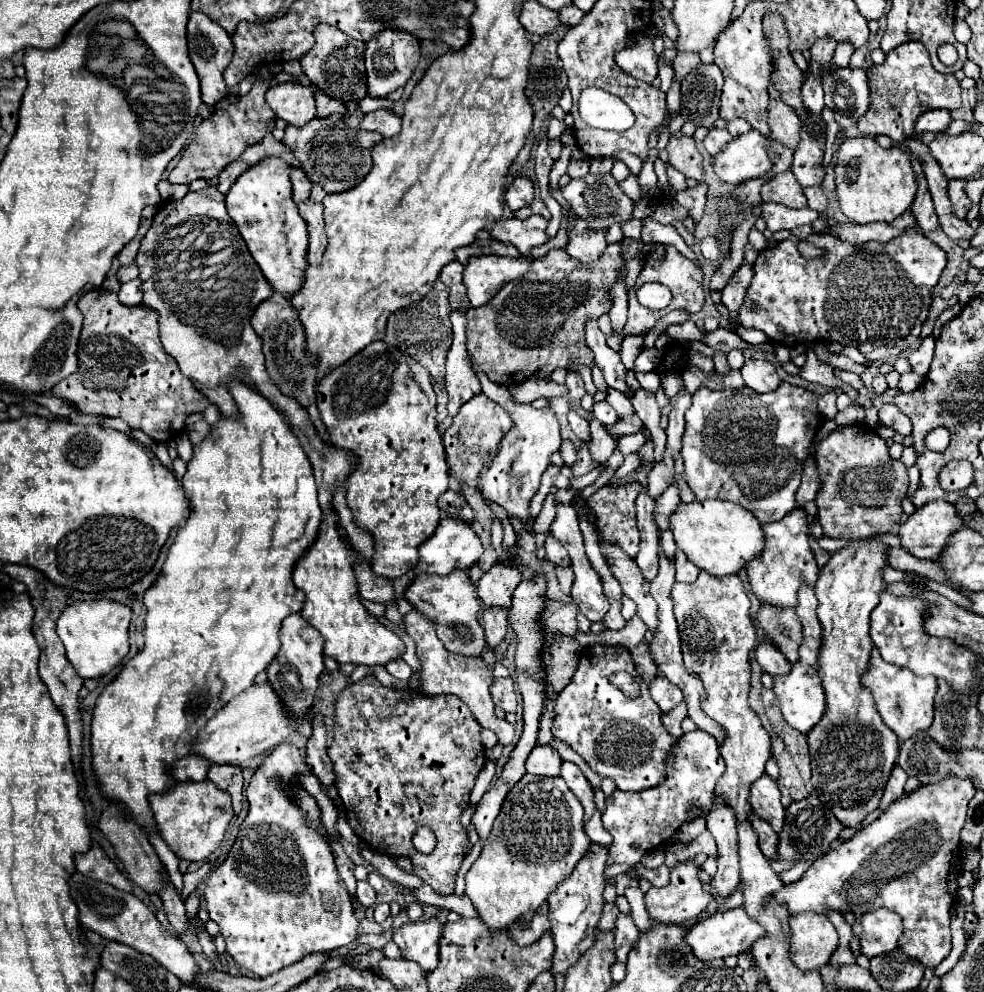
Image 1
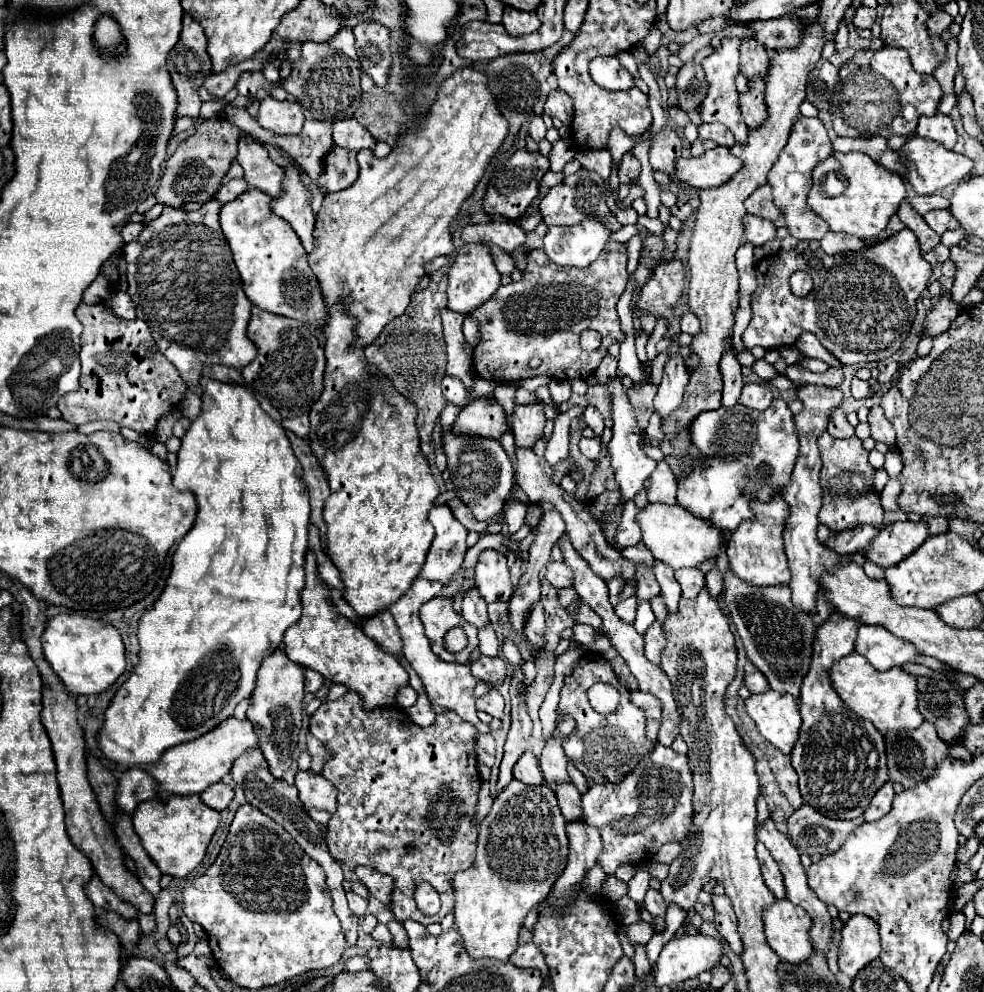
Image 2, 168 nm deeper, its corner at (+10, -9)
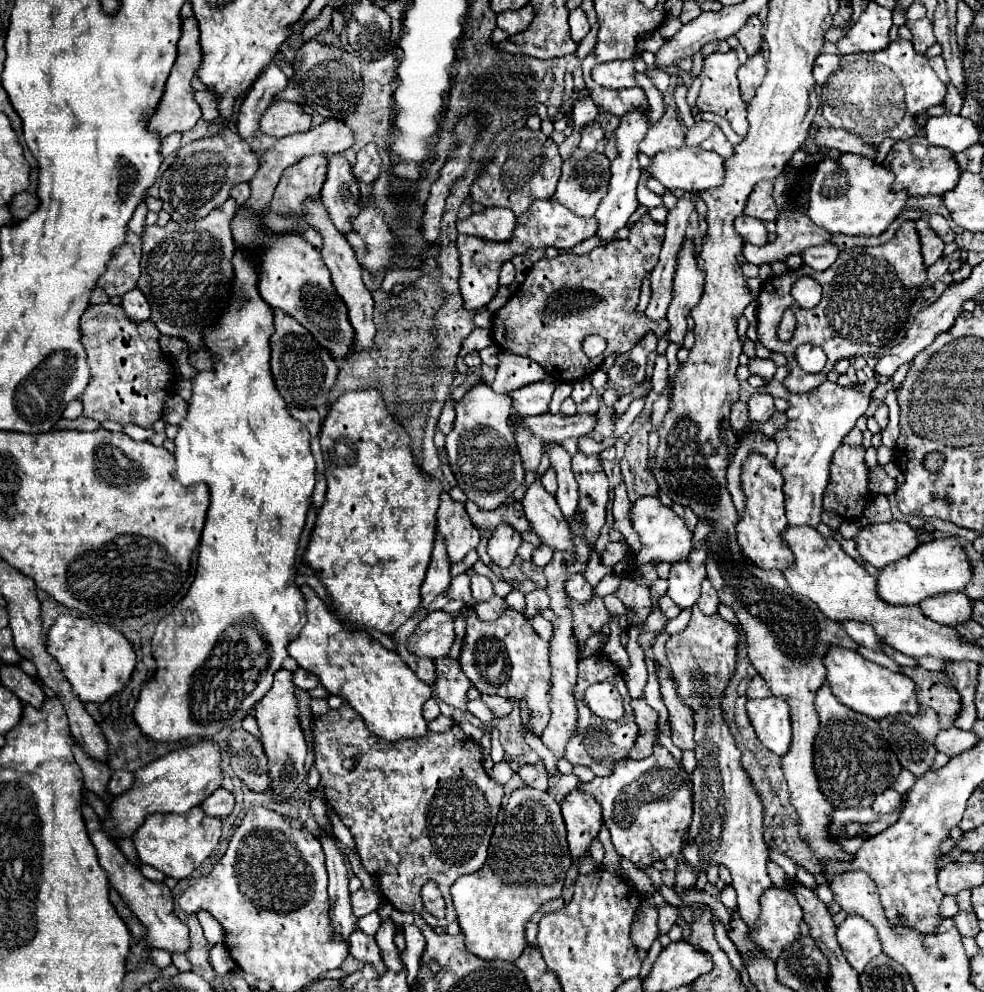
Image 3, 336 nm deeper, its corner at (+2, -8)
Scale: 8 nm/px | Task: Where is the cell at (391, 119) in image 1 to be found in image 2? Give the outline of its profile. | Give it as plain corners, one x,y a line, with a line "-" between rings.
343,119
343,121
335,121
331,125
331,137
335,141
335,145
349,149
349,151
361,151
361,149
373,149
375,147
375,139
369,137
369,133
365,133
365,129
361,129
357,119

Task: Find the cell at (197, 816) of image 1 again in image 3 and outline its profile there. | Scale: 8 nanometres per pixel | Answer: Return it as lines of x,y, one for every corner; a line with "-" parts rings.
197,806
187,814
149,814
135,830
133,842
143,864
161,870
165,876
185,878
215,850
219,836
221,820
217,820
217,816
205,816
201,806

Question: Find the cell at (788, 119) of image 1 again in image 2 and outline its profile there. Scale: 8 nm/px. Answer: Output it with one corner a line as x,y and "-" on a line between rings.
759,77
749,79
749,91
739,95
739,107
743,113
743,119
749,129
761,125
765,121
765,103
763,103
763,87
765,81

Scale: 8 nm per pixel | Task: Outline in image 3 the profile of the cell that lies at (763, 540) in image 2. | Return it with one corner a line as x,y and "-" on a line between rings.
751,454
743,462
743,474
741,474
741,488
745,494
745,514
737,524
737,542
753,564
757,564
763,570
787,570
793,568
793,552
789,544
783,540
783,532
787,528
787,518
785,518
785,508
783,508
783,480
781,474
765,456
761,454

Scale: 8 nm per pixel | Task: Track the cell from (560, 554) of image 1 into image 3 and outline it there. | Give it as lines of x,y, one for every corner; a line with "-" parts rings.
573,574
565,582
565,592
567,592
569,598
573,598
573,600
577,600
581,604
593,596
593,588
591,588
591,584
587,584
583,574

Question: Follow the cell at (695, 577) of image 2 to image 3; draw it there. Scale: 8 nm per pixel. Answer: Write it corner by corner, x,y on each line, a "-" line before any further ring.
705,578
703,584
701,584
701,596
699,596
699,600
697,600
697,606
699,606
701,612
705,612
705,614
713,614
713,612
717,612
719,598
717,598
715,588
709,584
707,578

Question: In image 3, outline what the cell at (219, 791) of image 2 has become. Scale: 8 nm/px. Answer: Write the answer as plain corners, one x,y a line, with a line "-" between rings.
217,788
209,798
203,800
201,808
211,816
225,818
233,810
233,794
229,790
225,790
225,788

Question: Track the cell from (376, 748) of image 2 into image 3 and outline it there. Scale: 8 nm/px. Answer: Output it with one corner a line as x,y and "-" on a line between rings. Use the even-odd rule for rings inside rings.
343,704
341,708
337,710
329,710
327,716
323,716
321,720
315,722
313,726
313,750
315,750
315,766
321,774
321,782
327,786
325,788
325,794
327,794
327,804
339,814
341,822
351,830
353,838
355,838
355,844
357,844
357,852
359,852
359,858
361,858
361,864
363,868
373,876
377,878
377,884
383,892
383,896
401,912
419,912
425,922
429,926
447,926
451,922
455,922
457,914
455,914
455,908
453,908
453,902
451,902
451,884
463,876
463,874
471,874
471,872
477,872
483,864
485,864
485,858
487,858
487,846
489,846
489,838
493,834
493,828
497,824
497,816
499,816
499,808
501,808
501,798
503,798
503,786
493,782
489,778
489,774
485,772
483,768
483,750
481,746
469,738
459,726
453,726
451,730
443,732
443,734
437,734
437,732
427,732
423,738
405,738
405,740
399,740
399,744
387,744
387,742
381,742
377,740
375,736
371,736
371,732
365,728
365,722
361,720
361,716
357,716
357,712
353,712
353,708
349,708
349,704
-
427,880
435,880
445,896
445,902
447,902
447,916
443,920
431,916
429,912
425,912
423,904
421,904
421,886
427,882

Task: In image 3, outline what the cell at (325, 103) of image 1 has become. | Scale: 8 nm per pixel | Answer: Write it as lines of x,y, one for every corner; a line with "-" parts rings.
341,154
327,156
327,160
327,178
321,188
321,200
339,232
349,232
349,218
357,214
357,202
361,198
359,186
351,174
351,164

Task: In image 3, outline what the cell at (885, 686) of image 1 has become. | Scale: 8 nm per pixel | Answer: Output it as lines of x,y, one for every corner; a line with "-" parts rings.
831,646
825,656
825,666
827,666
827,678
829,678
831,692
841,704
845,704
847,708
855,712
881,720
885,716
897,716
903,712
913,716
921,710
921,704
915,694
915,684
909,676
891,672
885,666
869,662
867,658
859,656
855,650

